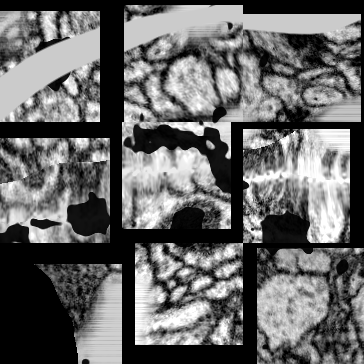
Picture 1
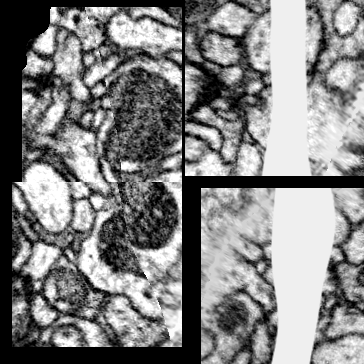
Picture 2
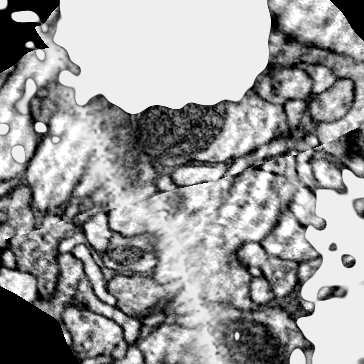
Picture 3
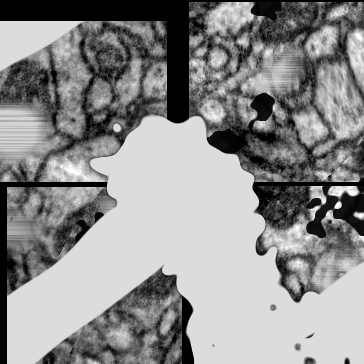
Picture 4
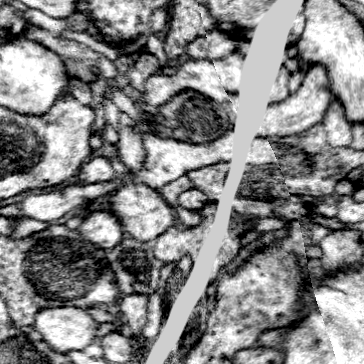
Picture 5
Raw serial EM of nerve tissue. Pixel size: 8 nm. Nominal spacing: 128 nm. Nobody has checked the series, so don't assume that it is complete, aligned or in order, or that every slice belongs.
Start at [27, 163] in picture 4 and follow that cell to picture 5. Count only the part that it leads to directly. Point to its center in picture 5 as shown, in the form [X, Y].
[362, 137]

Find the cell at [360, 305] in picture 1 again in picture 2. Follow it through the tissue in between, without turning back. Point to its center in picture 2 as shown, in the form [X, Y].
[42, 257]

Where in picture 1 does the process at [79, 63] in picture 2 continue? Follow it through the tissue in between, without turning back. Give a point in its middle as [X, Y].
[201, 281]

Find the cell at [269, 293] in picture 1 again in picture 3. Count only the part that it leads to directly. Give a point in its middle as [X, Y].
[59, 158]

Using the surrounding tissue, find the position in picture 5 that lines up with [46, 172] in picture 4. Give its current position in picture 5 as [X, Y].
[359, 125]

